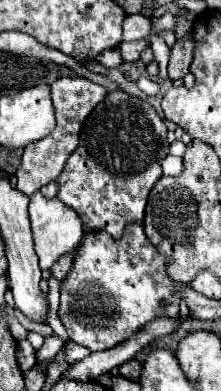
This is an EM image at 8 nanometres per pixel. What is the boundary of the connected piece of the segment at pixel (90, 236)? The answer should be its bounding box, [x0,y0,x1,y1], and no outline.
[58,223,180,349]

